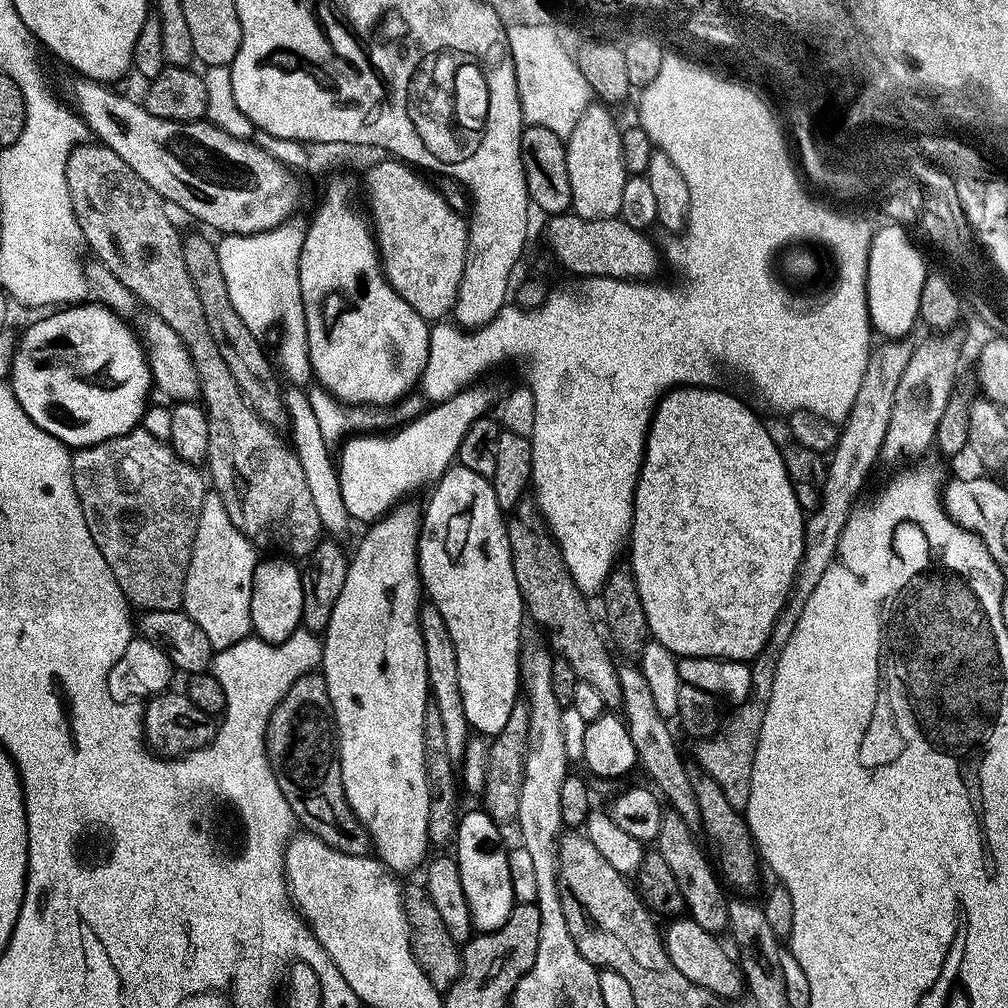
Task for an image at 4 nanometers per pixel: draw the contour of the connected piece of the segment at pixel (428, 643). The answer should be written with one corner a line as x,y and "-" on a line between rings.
431,602
420,607
420,633
423,636
424,653
427,660
427,676
432,702
441,711
442,724
445,727
446,750
454,760
461,759
470,741
471,728
462,706
461,691
458,690
457,652
454,650
453,639
446,629
445,619

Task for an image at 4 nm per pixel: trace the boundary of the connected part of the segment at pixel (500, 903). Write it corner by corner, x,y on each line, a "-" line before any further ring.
477,810
459,817
454,837
454,855
462,874
462,890
466,890
466,902
470,906
473,929
480,932
498,930
510,918
514,907
514,890
510,882
508,865
509,849
504,848
500,837
501,825
488,817
487,812

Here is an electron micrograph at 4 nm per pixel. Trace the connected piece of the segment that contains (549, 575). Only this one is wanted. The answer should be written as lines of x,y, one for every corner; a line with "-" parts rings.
532,502
517,504
511,515
507,517
506,527
514,566
514,578
518,582
518,590
524,599
527,615
531,619
533,616
537,620
535,623
541,629
552,628
550,647
553,653
563,663
574,666
574,674
579,683
589,684
594,686
594,690
598,690
605,709
623,709
618,664
612,661
613,653
602,632
602,637
600,637
600,632
592,621
592,612
584,601
587,600
585,593
580,591
580,587
572,581
572,575
566,570
560,548
556,545
556,539
552,537
552,533
548,531
539,508

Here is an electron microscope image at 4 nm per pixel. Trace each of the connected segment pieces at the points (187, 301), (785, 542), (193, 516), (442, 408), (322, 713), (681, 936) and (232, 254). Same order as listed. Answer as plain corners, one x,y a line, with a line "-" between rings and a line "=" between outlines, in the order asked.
99,142
88,143
77,144
66,162
66,186
70,190
76,221
84,235
84,244
101,260
97,261
109,276
126,286
126,290
130,290
137,301
140,299
152,311
151,315
155,319
164,321
166,326
174,330
185,353
190,357
198,381
198,392
202,397
202,407
208,414
210,446
206,469
208,468
211,487
212,484
216,487
213,488
215,495
219,496
232,523
239,527
244,537
251,540
257,549
263,550
273,544
280,551
277,553
288,554
288,551
292,551
293,557
307,557
322,536
318,510
314,510
314,502
310,498
310,486
306,486
306,476
295,452
285,441
283,444
276,437
276,432
272,429
275,427
244,401
244,395
238,390
230,370
226,370
226,362
222,362
218,348
214,346
214,340
206,330
206,320
202,318
202,306
198,302
192,279
186,274
182,258
182,236
181,233
176,233
176,228
168,217
166,201
154,189
146,186
146,182
142,182
142,178
138,178
138,174
134,174
134,170
130,170
130,166
126,166
126,162
118,158
118,154
114,154
114,150
=
685,386
674,388
662,397
656,405
656,411
652,414
652,425
648,427
648,440
644,443
644,461
640,467
640,477
636,479
636,493
632,503
632,531
630,533
630,548
632,544
632,564
630,571
638,586
638,598
642,598
642,610
646,610
646,622
651,639
657,644
666,646
671,650
672,655
679,658
681,656
714,656
717,660
735,660
737,662
751,662
766,646
770,638
770,630
778,618
778,614
784,608
784,603
788,601
788,595
792,592
792,585
796,582
796,571
800,565
800,559
804,553
804,517
806,515
801,497
796,497
794,480
787,476
786,466
783,462
781,445
772,441
772,436
768,433
768,428
739,400
736,396
731,396
728,392
719,392
713,386
=
143,426
118,438
81,448
73,455
72,481
86,526
102,558
112,565
116,579
136,587
136,592
129,591
126,596
133,609
150,612
174,611
181,607
184,577
188,575
188,563
192,561
198,513
206,495
205,477
196,472
199,471
193,465
179,460
165,441
154,438
=
472,384
460,389
446,400
437,401
430,410
420,415
416,420
408,423
404,428
388,436
368,436
372,434
356,434
343,441
340,456
336,458
337,480
339,482
340,497
343,506
351,519
373,523
385,513
392,510
410,492
416,491
424,484
433,483
440,479
455,461
458,446
466,431
477,421
478,417
489,413
492,402
495,403
490,389
483,384
=
305,674
300,676
292,683
290,690
286,690
286,694
272,711
272,717
268,719
266,747
268,759
272,761
272,772
276,775
276,781
286,802
290,802
290,810
295,814
297,821
303,827
305,824
308,827
305,829
311,835
326,842
326,846
330,846
342,854
369,855
372,839
368,837
368,831
361,826
360,819
354,814
354,810
346,798
346,790
340,773
336,717
332,715
330,694
326,690
323,675
=
688,916
677,917
667,924
669,925
664,929
662,939
670,962
678,966
679,972
686,974
690,982
710,990
725,1001
731,1002
735,996
745,995
746,985
739,963
732,956
732,960
728,957
727,950
719,944
719,939
713,933
702,930
702,926
=
285,222
265,232
255,232
249,236
223,237
224,241
216,244
216,256
220,259
222,278
226,282
226,290
230,294
230,302
234,302
234,310
246,322
251,332
263,334
267,328
277,324
280,327
280,341
276,344
276,360
280,363
280,372
292,386
308,386
313,383
312,363
308,354
308,335
306,334
306,314
302,306
300,293
300,251
304,241
304,228
301,225

